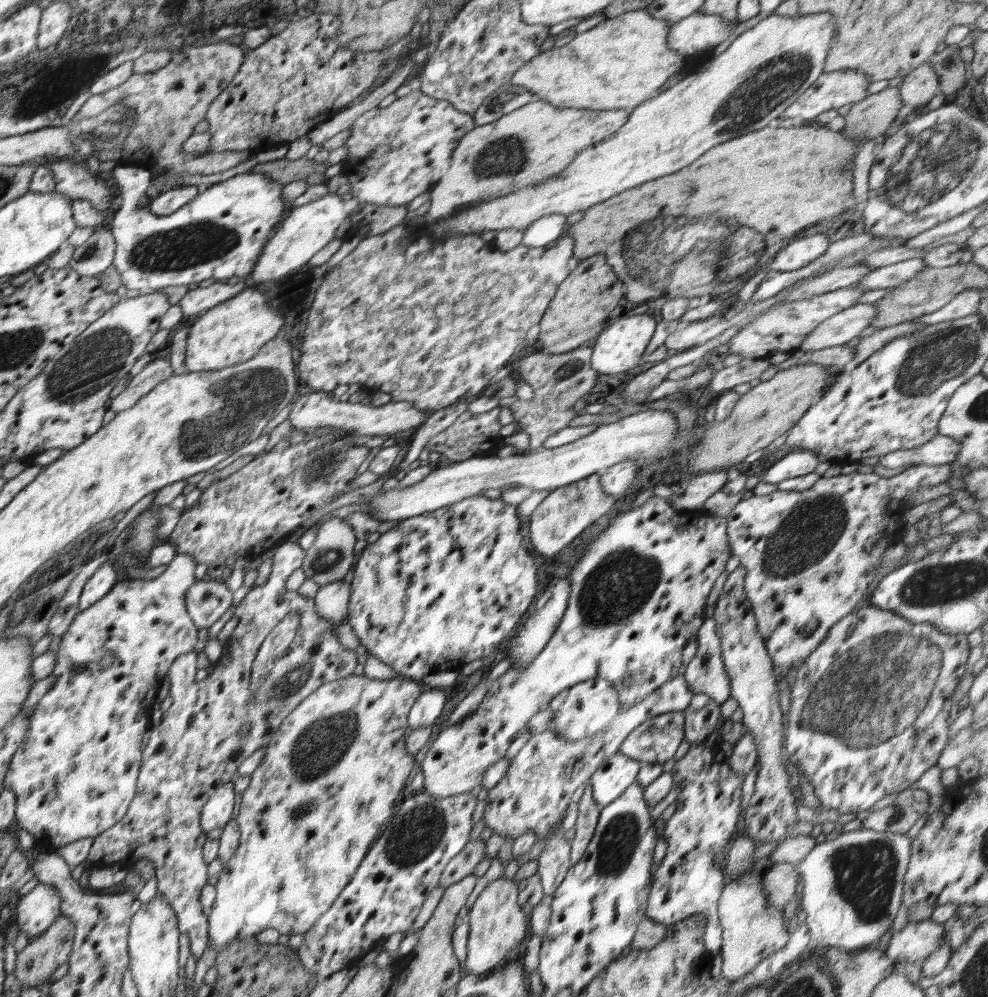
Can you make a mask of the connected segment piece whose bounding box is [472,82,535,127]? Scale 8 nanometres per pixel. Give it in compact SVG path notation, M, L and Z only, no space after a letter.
M510 82L490 93L481 106L473 112L476 127L496 122L501 116L522 108L535 100L534 94L523 86Z

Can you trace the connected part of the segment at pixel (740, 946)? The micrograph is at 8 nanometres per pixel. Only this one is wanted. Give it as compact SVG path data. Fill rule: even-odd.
M750 869L746 874L726 881L719 898L717 911L723 933L722 946L718 952L722 956L722 976L732 981L741 979L759 962L784 948L791 936L783 910L773 909L767 899L763 877Z

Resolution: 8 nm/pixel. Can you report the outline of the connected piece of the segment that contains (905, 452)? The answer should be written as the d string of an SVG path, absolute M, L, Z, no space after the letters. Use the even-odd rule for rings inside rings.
M936 435L928 442L916 448L898 449L879 458L879 462L886 468L903 468L926 464L928 466L940 466L954 462L958 454L959 442L951 436Z

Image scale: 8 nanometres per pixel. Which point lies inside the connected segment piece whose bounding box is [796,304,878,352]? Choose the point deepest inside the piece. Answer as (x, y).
(839, 329)

